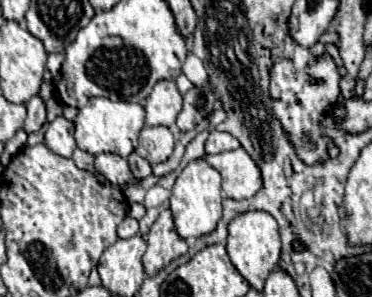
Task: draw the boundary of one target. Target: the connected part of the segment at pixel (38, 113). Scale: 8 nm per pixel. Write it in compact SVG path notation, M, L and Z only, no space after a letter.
M34 96L30 102L26 102L26 108L28 108L28 116L24 122L24 130L26 130L26 134L38 132L46 124L46 106L44 106L42 98Z

